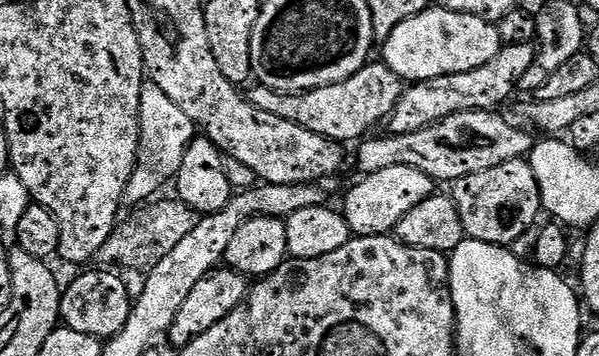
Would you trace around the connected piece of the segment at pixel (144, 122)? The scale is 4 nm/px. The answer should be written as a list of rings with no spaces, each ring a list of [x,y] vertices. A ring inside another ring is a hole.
[[[153,83],[142,86],[142,98],[138,108],[138,164],[127,185],[125,204],[130,207],[138,207],[149,202],[153,193],[158,193],[166,184],[173,182],[178,176],[178,169],[182,166],[182,160],[186,149],[196,137],[196,126],[156,87]]]

